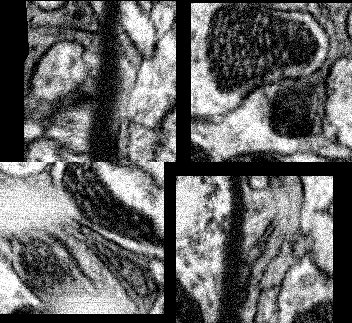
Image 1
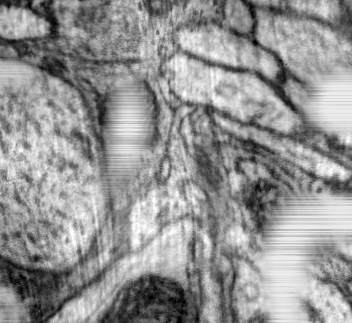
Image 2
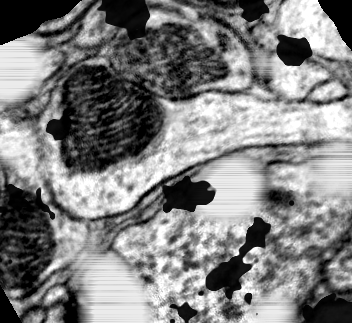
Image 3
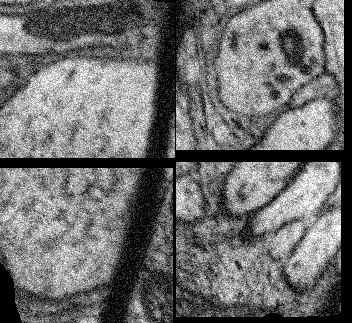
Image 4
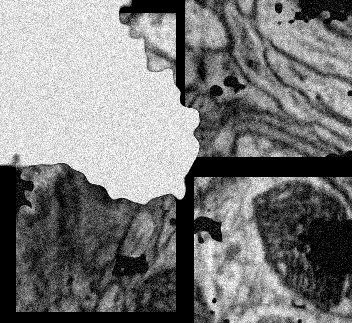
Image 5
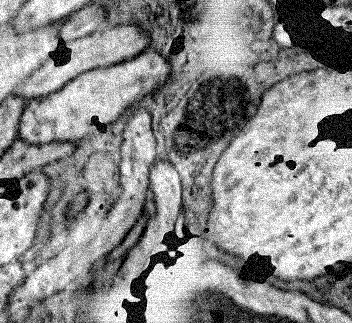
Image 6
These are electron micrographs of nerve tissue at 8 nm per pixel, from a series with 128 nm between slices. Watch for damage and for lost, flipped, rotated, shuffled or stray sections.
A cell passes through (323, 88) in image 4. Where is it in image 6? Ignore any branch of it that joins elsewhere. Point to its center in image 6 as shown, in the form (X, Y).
(18, 161)

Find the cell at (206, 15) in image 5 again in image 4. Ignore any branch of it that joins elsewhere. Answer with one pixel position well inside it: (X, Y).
(304, 198)

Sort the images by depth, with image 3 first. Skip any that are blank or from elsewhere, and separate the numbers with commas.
3, 1, 5, 2, 6, 4

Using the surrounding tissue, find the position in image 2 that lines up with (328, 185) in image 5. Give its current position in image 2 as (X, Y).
(296, 181)

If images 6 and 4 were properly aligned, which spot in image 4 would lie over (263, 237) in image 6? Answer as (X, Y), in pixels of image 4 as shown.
(91, 109)

